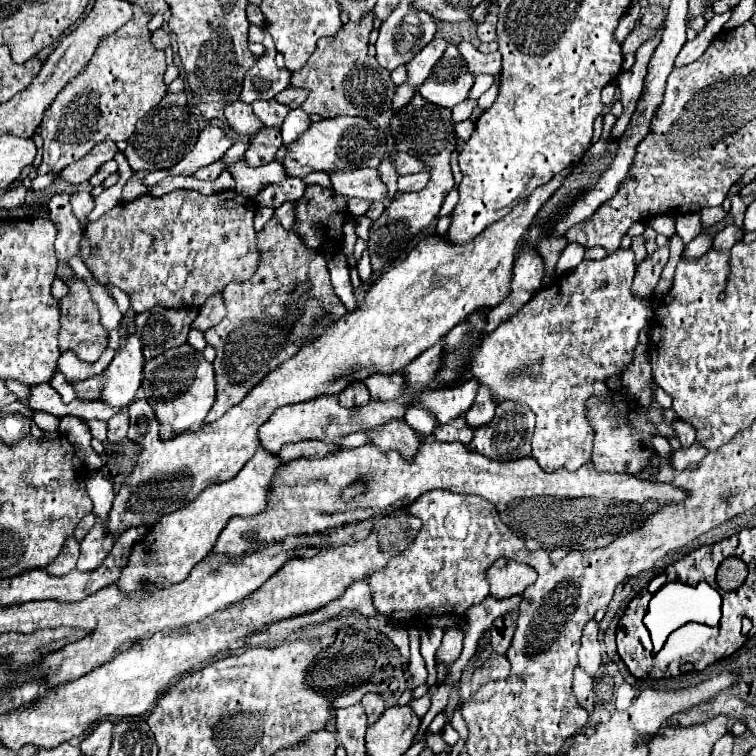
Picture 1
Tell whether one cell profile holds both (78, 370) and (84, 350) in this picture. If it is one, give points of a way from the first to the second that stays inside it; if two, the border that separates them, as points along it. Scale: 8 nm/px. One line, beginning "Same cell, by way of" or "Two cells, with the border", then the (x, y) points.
Two cells, with the border (61, 354), (72, 352), (74, 355), (76, 355), (78, 359), (80, 359), (81, 362), (92, 364), (99, 361), (101, 355), (108, 348)

